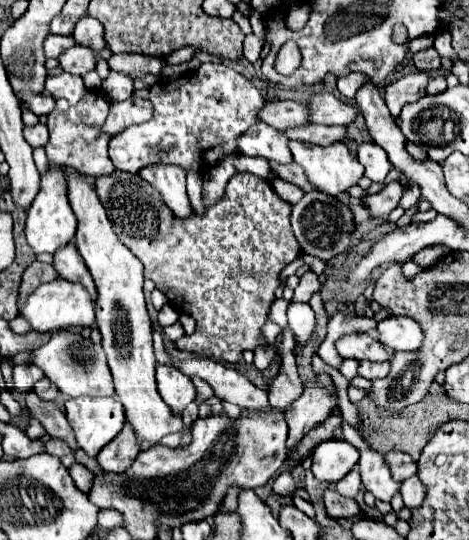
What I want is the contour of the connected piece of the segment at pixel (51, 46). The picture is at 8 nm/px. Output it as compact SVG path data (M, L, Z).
M49 34L47 40L45 40L45 54L47 54L47 58L59 58L73 44L75 44L73 36L55 36L55 34Z

